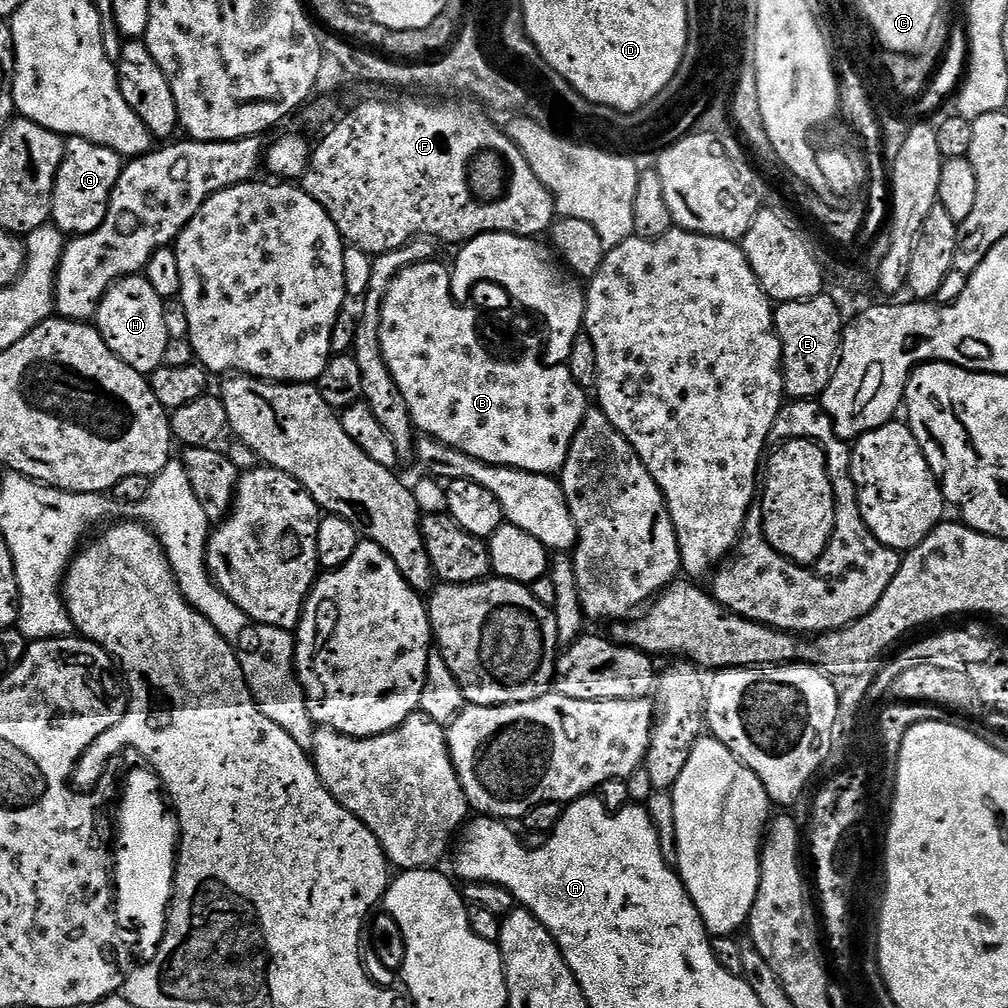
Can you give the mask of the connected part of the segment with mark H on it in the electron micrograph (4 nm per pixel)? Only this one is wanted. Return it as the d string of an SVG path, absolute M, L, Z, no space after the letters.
M144 274L127 276L111 284L96 305L94 326L102 334L106 346L110 346L115 356L130 366L130 370L151 374L164 365L170 331L164 300L146 277Z

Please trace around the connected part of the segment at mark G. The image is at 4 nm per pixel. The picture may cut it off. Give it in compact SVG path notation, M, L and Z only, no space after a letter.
M81 136L67 137L64 142L62 166L54 182L51 223L68 238L85 236L98 230L98 226L102 226L106 218L114 186L124 165L125 161L119 154L106 146L95 144Z

